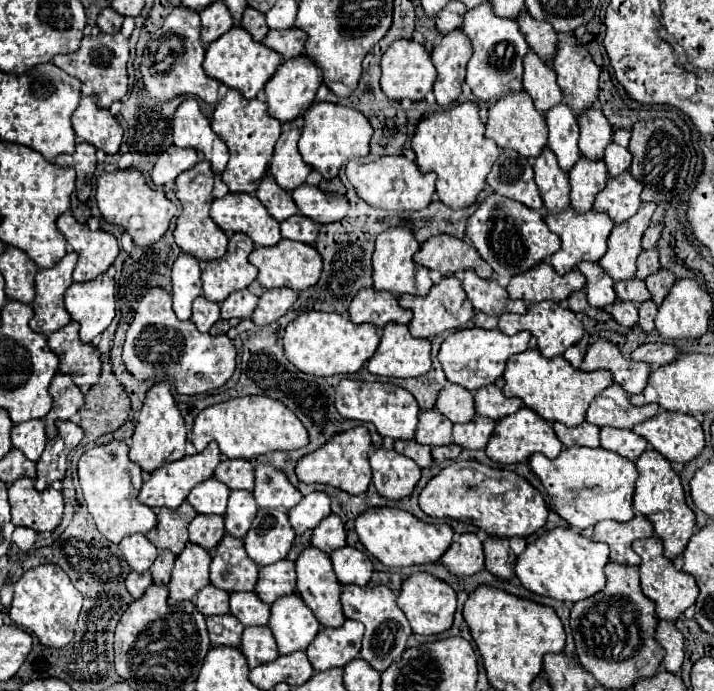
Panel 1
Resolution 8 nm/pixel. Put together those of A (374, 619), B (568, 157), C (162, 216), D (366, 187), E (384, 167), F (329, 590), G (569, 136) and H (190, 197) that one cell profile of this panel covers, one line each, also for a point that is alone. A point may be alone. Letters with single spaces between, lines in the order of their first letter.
A
B G
C
D E
F
H

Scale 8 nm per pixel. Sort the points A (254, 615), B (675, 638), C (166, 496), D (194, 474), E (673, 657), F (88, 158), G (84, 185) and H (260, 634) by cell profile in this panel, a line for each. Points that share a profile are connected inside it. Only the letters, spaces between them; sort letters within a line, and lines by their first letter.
A
B E
C D
F G
H

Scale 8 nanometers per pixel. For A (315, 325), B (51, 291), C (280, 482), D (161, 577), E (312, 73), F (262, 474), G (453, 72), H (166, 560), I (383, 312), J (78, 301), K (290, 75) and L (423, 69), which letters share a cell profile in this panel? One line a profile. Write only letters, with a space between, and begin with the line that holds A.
A
B
C F
D H
E K
G
I
J
L

